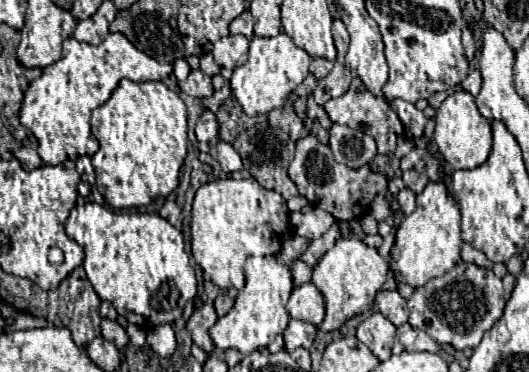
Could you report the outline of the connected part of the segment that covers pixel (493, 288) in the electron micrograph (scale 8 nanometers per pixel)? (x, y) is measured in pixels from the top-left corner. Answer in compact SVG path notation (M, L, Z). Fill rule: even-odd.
M456 263L442 277L430 279L416 291L424 291L424 297L416 295L408 301L408 323L426 331L438 345L452 345L454 349L476 347L484 333L502 317L506 303L502 297L502 281L490 269L480 269L472 263Z

